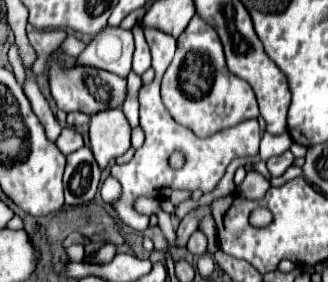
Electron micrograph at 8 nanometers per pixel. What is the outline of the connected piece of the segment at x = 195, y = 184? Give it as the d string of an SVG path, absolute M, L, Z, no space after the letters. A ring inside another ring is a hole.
M146 30L146 41L150 47L151 64L156 72L154 80L146 86L142 86L142 106L140 106L140 128L144 130L144 144L136 150L134 158L128 163L111 168L111 176L114 176L120 186L122 186L122 196L112 202L112 208L116 210L116 216L120 218L122 224L130 226L132 230L146 230L148 228L148 216L138 214L132 204L138 196L152 196L152 198L164 198L164 194L170 190L202 190L212 192L220 178L224 176L228 164L234 158L240 156L254 156L258 154L258 144L260 144L260 130L258 130L258 120L246 120L240 122L238 126L226 128L222 132L216 132L210 138L196 138L190 130L182 128L174 118L168 114L168 110L162 104L160 98L160 80L162 74L166 72L168 64L172 62L174 50L176 50L176 40L170 34L164 34L160 30ZM180 150L184 154L184 166L182 170L174 170L168 164L168 158L172 152ZM164 190L164 194L162 194Z

